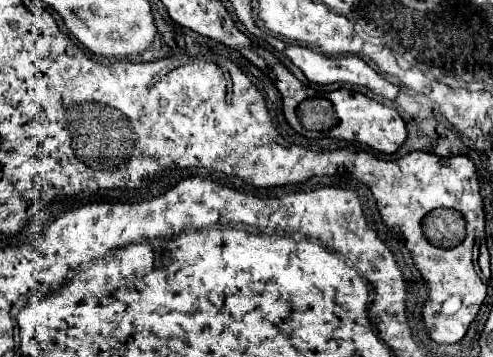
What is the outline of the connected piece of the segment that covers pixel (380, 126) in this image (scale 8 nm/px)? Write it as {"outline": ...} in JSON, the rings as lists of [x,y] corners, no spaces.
{"outline":[[[341,88],[335,92],[327,94],[329,102],[335,106],[339,122],[335,128],[331,128],[327,134],[331,138],[343,138],[343,140],[359,140],[363,144],[369,144],[371,148],[385,152],[385,154],[395,154],[407,140],[407,124],[399,116],[395,108],[383,106],[377,100],[367,98],[365,94],[357,92],[357,96],[350,90]]]}

